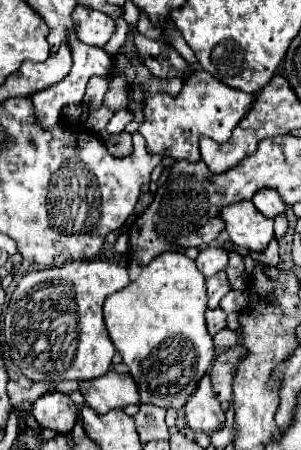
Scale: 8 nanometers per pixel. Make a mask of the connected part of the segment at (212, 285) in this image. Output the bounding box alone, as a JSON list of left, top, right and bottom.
[207,271,231,307]

